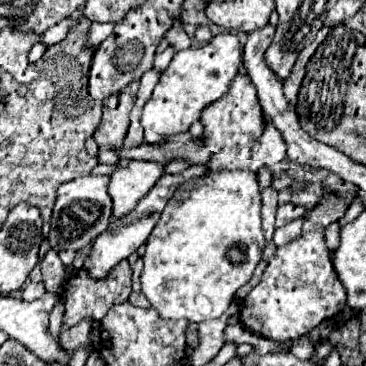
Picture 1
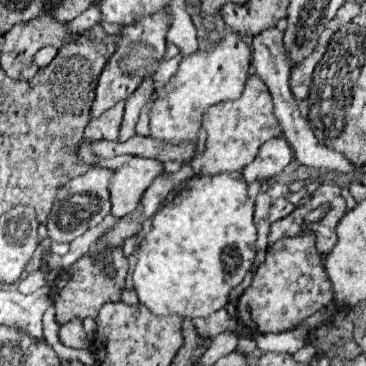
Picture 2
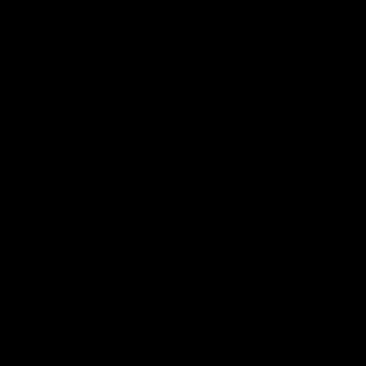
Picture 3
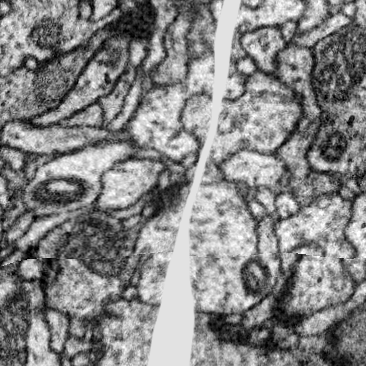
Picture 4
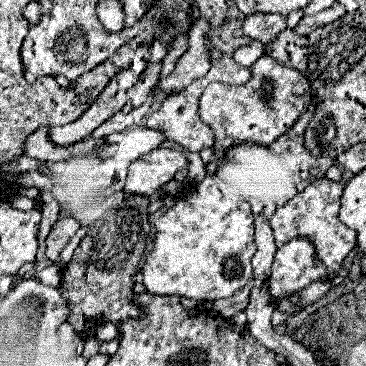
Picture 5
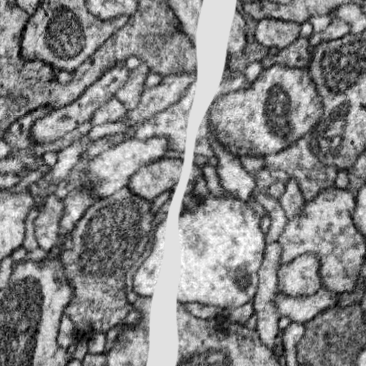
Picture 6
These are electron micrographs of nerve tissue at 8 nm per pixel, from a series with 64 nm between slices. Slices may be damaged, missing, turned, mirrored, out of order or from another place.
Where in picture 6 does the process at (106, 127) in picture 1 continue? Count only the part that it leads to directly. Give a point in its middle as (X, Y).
(114, 111)

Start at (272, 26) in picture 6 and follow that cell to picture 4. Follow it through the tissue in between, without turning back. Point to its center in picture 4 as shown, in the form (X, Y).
(262, 44)

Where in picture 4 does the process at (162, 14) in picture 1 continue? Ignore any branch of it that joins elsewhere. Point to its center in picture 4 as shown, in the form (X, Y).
(98, 79)

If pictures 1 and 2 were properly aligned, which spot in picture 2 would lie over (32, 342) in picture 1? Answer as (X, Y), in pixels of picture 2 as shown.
(24, 340)

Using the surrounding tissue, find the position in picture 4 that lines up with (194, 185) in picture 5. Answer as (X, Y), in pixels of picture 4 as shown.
(179, 194)

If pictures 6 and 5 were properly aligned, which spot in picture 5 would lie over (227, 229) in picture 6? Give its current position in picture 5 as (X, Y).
(219, 218)

